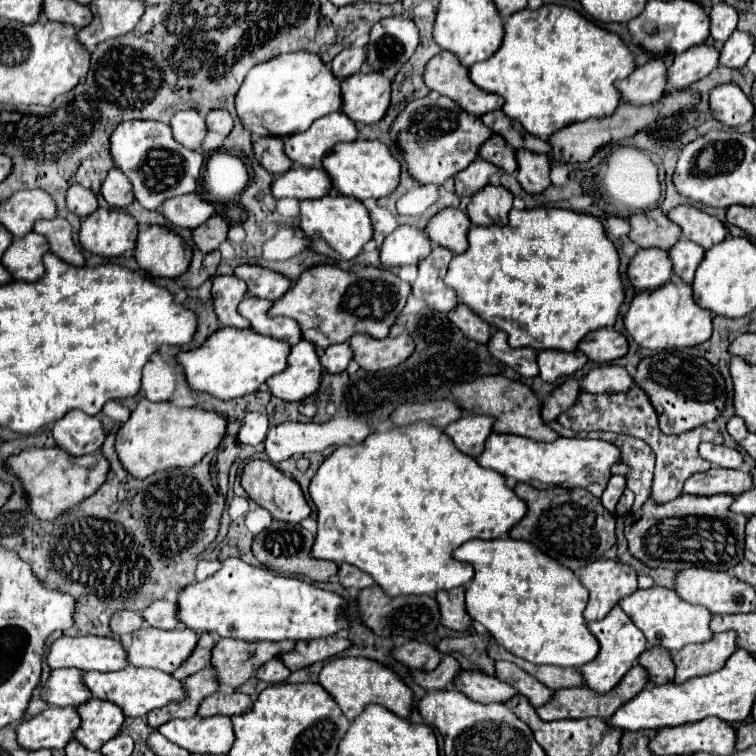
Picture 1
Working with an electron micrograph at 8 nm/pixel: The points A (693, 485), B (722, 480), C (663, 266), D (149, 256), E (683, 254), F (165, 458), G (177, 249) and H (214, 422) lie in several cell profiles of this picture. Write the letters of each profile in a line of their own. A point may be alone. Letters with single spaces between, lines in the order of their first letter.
A B
C
D G
E
F H

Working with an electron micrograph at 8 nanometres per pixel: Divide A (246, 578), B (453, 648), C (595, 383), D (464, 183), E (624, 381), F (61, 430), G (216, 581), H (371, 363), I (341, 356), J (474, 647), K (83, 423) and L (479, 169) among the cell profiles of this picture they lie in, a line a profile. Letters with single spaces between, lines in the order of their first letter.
A G
B J
C E
D L
F K
H
I

